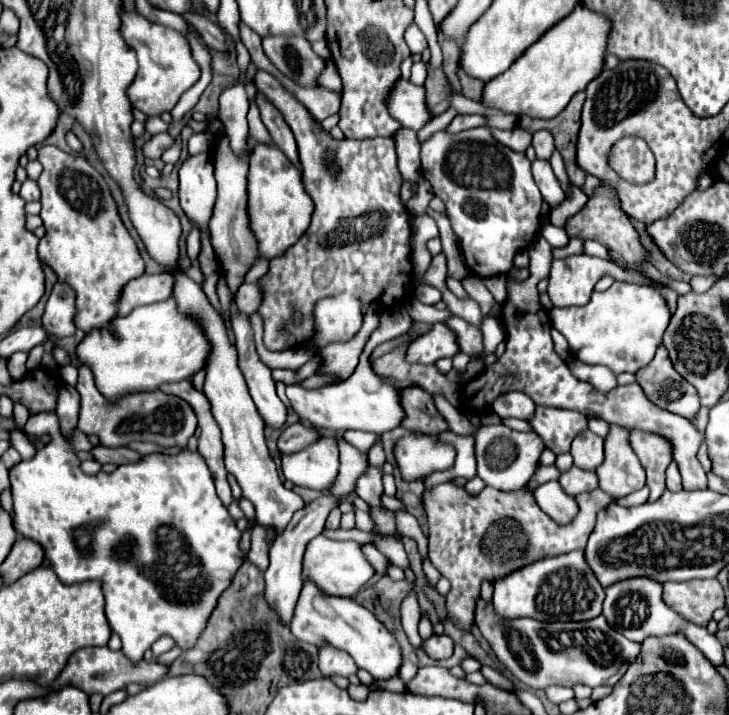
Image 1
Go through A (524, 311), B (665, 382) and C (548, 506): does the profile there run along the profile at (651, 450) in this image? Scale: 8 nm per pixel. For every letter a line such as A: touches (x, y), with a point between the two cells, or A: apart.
A: touches (660, 436)
B: apart
C: apart

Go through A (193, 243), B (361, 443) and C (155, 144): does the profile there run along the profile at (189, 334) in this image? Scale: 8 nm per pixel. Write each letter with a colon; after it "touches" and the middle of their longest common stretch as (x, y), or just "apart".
A: apart
B: apart
C: apart

